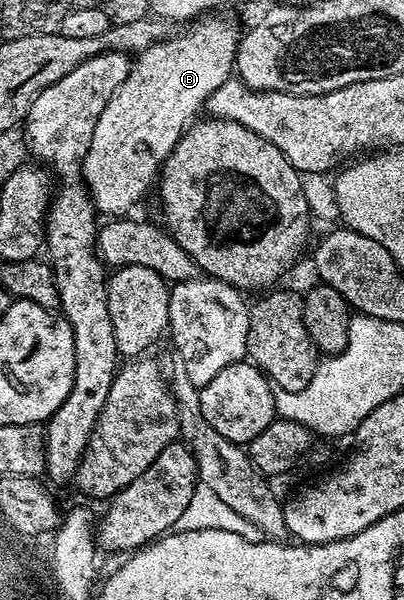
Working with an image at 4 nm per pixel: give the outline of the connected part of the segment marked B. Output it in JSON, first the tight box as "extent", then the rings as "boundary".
{"extent":[81,20,240,219],"boundary":[[[196,20],[188,33],[168,35],[138,54],[127,78],[101,111],[81,178],[100,214],[108,213],[111,219],[130,214],[127,212],[146,195],[147,188],[156,184],[164,158],[179,142],[194,113],[232,76],[240,30],[227,29],[223,21],[203,20]]]}

